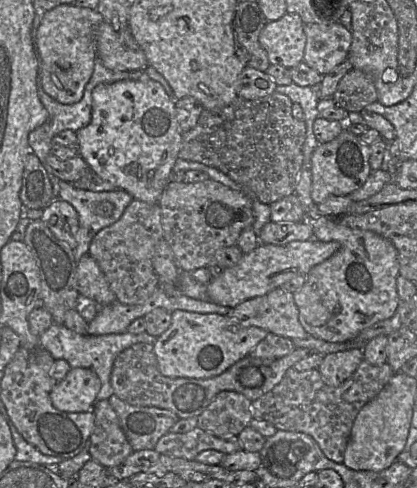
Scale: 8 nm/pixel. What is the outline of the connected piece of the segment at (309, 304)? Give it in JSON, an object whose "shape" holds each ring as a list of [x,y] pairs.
{"shape":[[[320,216],[315,221],[307,220],[307,222],[313,228],[314,238],[321,242],[338,242],[340,247],[338,251],[336,251],[330,258],[314,266],[306,274],[306,281],[303,286],[293,293],[294,302],[298,308],[299,322],[301,323],[304,330],[314,338],[327,342],[342,343],[346,341],[352,341],[362,330],[373,326],[377,322],[391,318],[395,314],[399,304],[399,295],[397,290],[397,277],[399,276],[398,254],[392,242],[372,231],[352,229],[344,226],[340,224],[334,217]]]}

